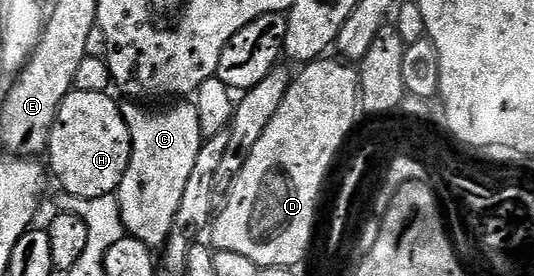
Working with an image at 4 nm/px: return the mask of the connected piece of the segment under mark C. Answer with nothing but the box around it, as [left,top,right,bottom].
[115,102,203,250]

